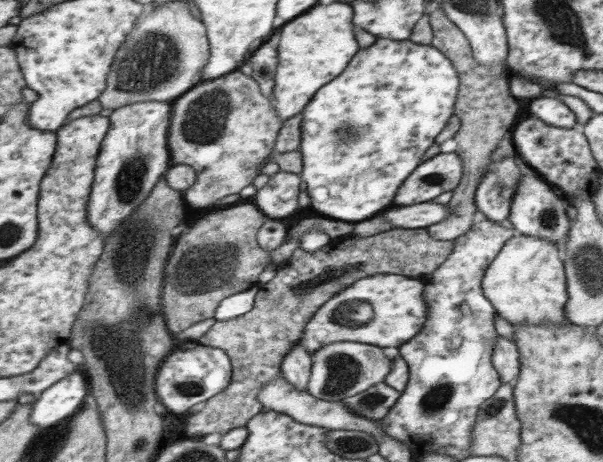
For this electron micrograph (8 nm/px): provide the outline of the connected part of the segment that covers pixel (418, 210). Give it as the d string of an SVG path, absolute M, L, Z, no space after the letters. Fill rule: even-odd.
M422 202L410 208L390 208L384 218L396 228L418 229L443 222L449 216L446 205L436 202Z

